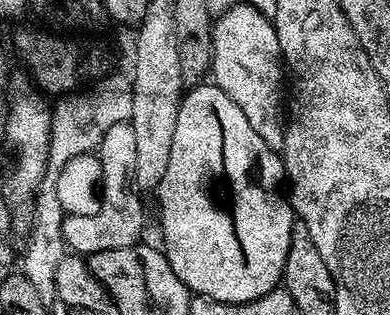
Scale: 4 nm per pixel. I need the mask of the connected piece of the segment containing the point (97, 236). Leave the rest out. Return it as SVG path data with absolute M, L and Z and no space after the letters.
M130 122L109 126L109 130L105 130L101 138L97 155L103 168L99 209L89 217L63 217L63 241L75 254L90 254L133 246L140 243L142 237L139 235L143 232L143 206L138 200L140 197L133 191L137 145Z

